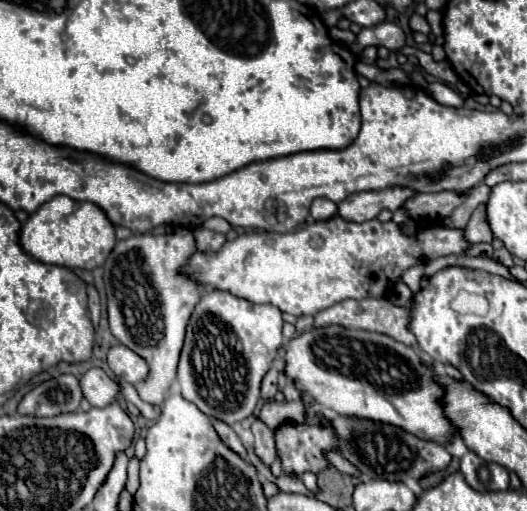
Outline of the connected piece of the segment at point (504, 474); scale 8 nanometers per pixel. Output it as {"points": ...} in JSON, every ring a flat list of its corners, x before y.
{"points":[[468,452,462,458,460,472,464,480,478,492,500,492,510,488,508,470,494,462,484,462,474,452]]}

